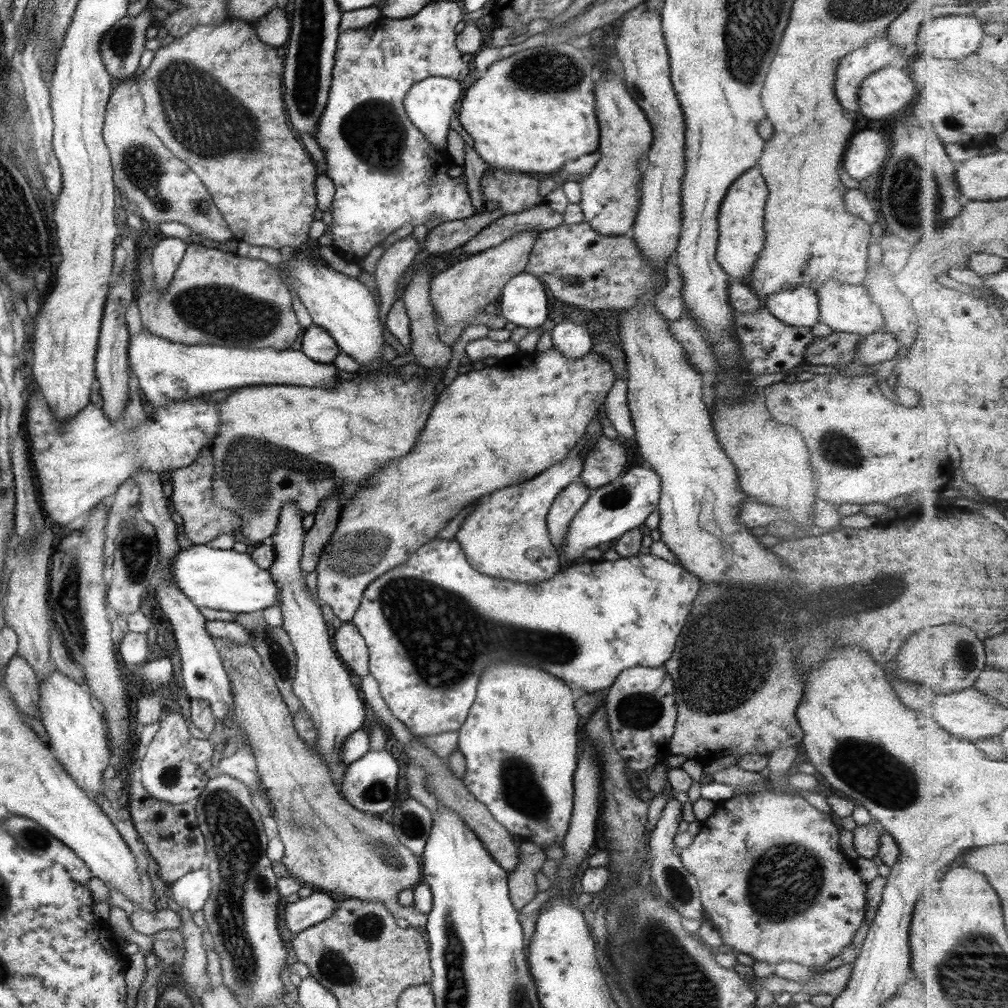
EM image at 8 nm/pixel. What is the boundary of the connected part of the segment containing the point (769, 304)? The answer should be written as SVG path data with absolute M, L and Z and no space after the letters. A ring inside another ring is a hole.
M796 285L764 298L763 305L786 325L810 327L819 322L819 298L811 288Z

